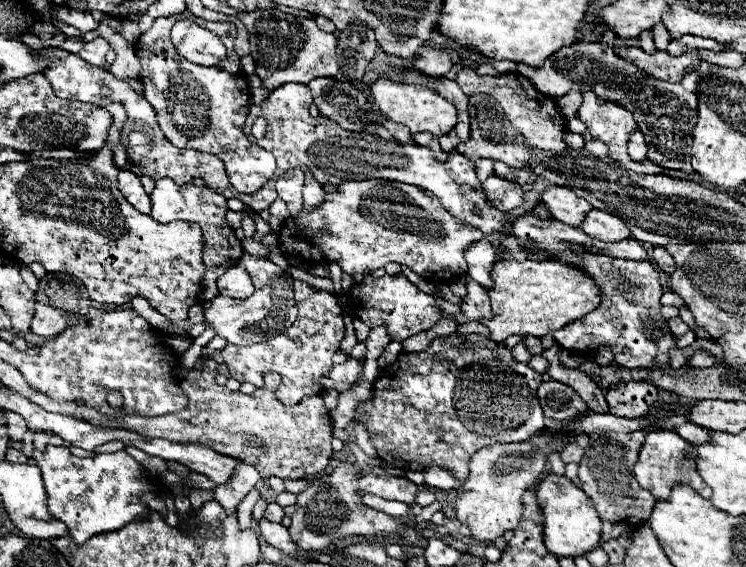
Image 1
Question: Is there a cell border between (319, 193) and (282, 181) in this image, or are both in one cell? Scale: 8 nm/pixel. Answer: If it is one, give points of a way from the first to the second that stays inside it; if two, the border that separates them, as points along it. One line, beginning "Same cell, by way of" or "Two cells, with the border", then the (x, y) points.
Two cells, with the border (304, 173), (304, 188), (302, 191), (304, 209)

